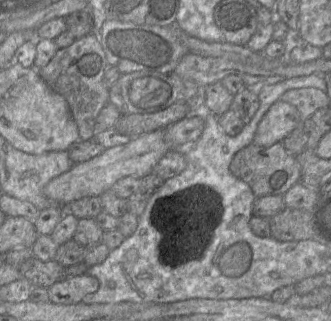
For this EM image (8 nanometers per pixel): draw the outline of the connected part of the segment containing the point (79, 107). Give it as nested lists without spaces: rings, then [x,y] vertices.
[[[90,33],[76,39],[72,45],[59,49],[50,62],[38,70],[45,83],[67,101],[78,127],[79,141],[93,140],[96,118],[109,102],[109,89],[103,83],[107,66],[108,61],[100,38]]]

